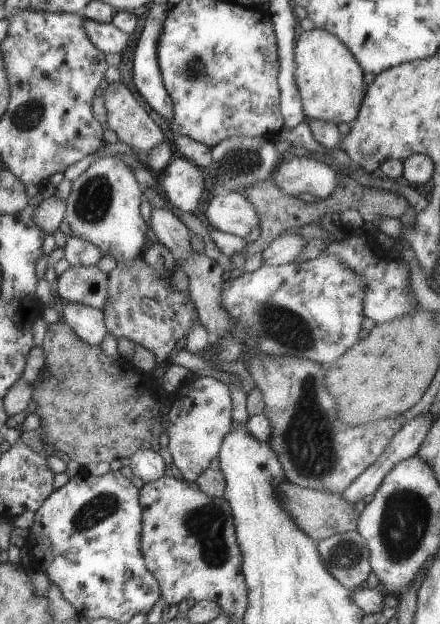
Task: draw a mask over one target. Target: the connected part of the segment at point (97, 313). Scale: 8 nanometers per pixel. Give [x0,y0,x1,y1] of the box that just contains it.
[44,303,108,346]

